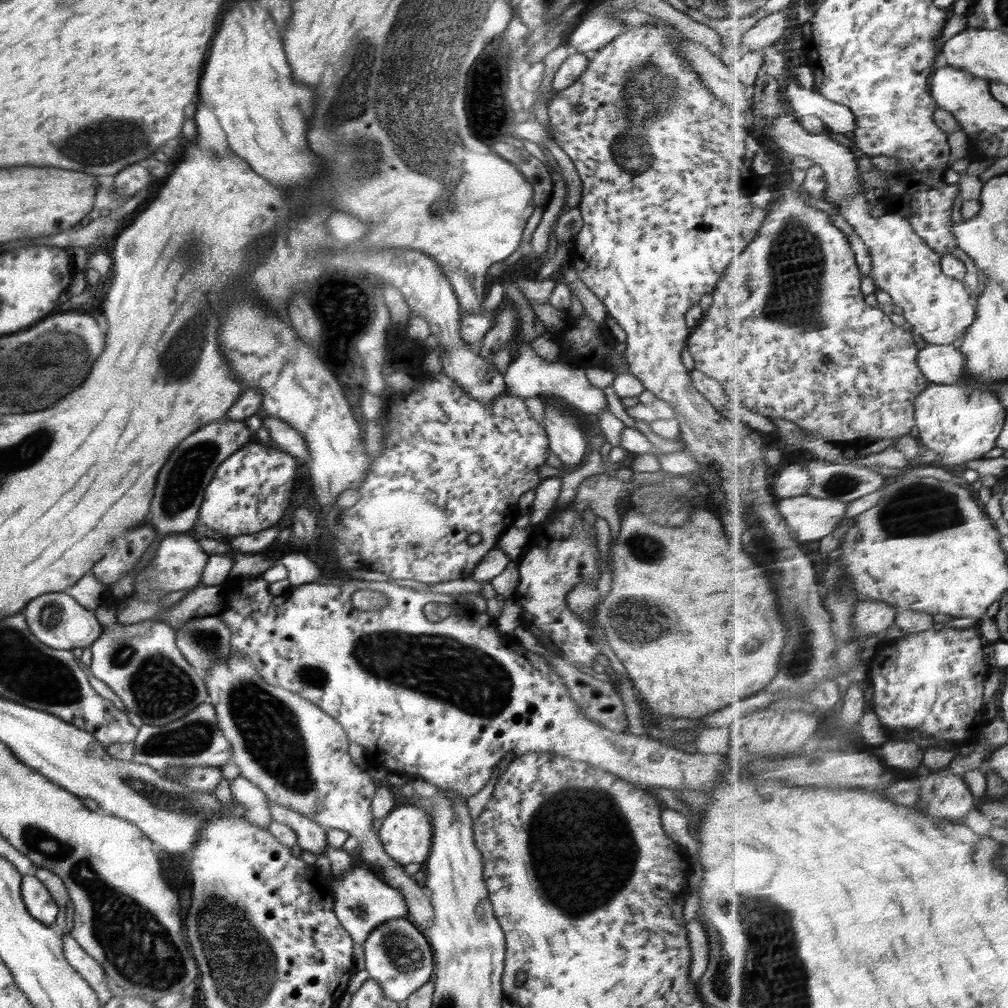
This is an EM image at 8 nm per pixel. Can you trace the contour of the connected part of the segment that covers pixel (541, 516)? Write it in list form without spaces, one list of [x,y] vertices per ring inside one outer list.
[[[550,477],[542,480],[535,489],[536,498],[534,498],[530,510],[530,526],[539,526],[556,508],[556,499],[560,496],[561,482],[559,477]]]

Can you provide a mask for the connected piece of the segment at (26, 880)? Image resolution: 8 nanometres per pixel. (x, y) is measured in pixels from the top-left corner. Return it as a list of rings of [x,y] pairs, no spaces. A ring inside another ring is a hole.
[[[24,875],[21,880],[21,896],[24,906],[32,915],[32,918],[39,920],[49,927],[54,924],[59,908],[52,900],[46,886],[34,875]]]

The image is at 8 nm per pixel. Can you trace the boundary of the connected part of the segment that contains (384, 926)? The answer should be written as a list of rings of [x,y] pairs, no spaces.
[[[394,918],[379,924],[362,945],[369,978],[380,984],[390,1000],[397,1003],[406,1000],[434,976],[431,944],[408,918]]]

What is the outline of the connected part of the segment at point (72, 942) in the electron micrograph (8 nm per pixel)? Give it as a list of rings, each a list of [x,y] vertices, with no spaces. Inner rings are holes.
[[[70,933],[62,934],[61,939],[66,962],[94,989],[100,1006],[104,1006],[113,996],[102,968],[89,954],[86,954]]]

